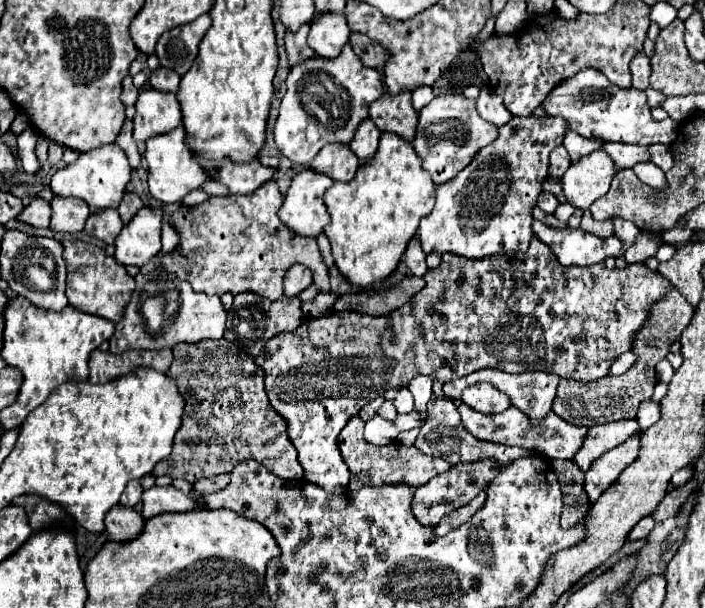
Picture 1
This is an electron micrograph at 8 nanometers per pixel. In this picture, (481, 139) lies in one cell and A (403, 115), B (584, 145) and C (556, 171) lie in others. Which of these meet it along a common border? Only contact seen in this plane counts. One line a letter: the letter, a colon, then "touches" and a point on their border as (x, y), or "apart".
A: touches (416, 126)
B: apart
C: apart

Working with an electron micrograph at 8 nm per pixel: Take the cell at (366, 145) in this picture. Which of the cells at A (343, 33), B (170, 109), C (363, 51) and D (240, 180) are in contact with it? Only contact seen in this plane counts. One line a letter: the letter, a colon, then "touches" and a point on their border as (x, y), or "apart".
A: apart
B: apart
C: apart
D: apart

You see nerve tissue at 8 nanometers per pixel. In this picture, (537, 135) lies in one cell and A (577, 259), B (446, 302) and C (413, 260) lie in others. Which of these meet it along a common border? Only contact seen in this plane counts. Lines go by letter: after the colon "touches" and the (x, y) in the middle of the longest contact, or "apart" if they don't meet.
A: touches (532, 228)
B: touches (489, 257)
C: touches (420, 244)

